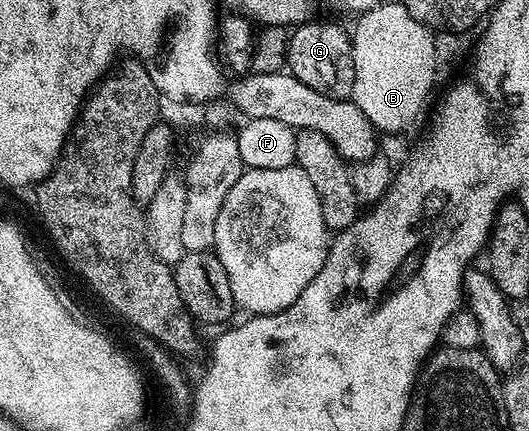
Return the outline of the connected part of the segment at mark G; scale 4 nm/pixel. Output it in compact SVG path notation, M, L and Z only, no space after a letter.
M320 19L296 26L289 34L287 69L296 81L307 83L307 87L319 91L319 95L327 95L340 101L352 98L355 87L355 55L350 30L333 21Z

